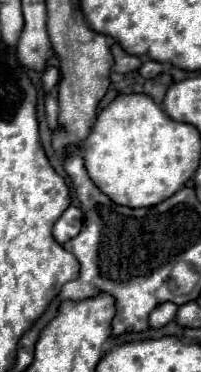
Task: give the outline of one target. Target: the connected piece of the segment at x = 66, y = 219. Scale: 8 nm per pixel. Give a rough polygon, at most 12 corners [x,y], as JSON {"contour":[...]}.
{"contour":[[69,207],[55,223],[53,237],[67,243],[83,227],[79,207]]}

